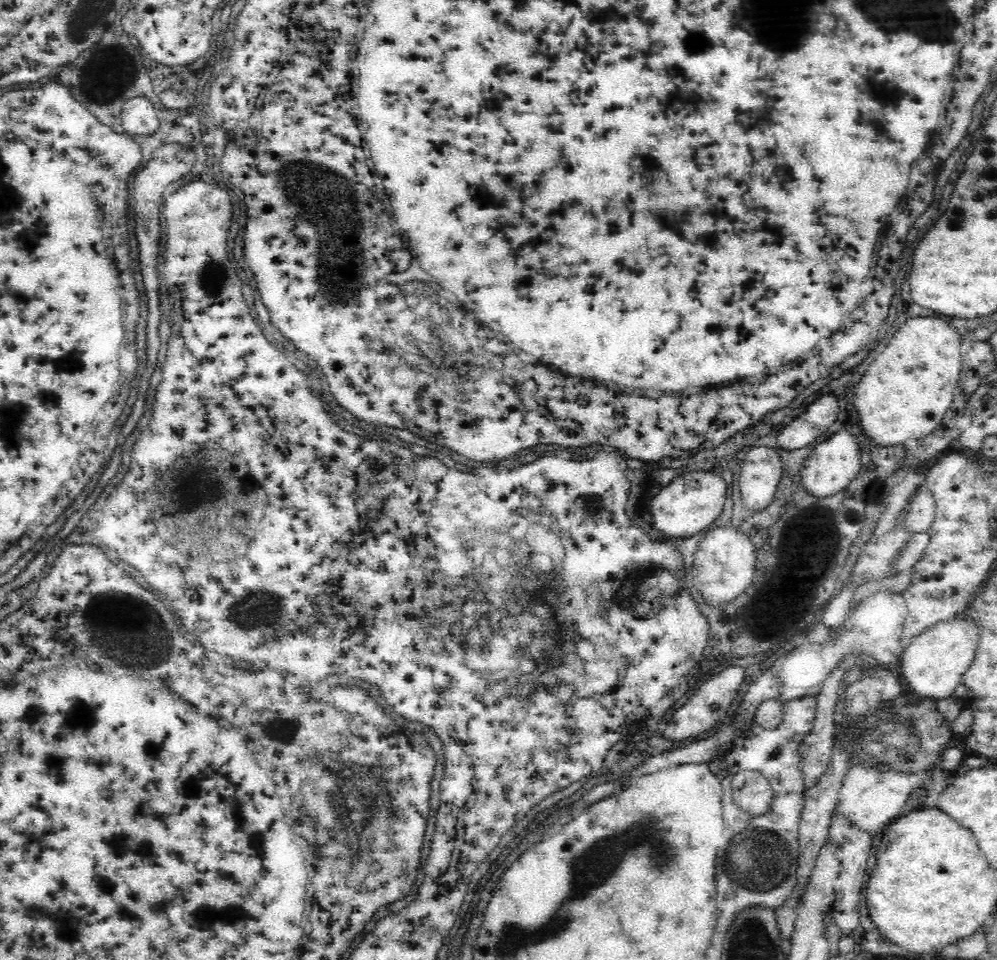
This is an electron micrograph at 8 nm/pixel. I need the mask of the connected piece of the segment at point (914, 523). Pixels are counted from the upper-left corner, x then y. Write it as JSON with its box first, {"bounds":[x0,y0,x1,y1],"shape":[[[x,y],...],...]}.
{"bounds":[905,486,935,537],"shape":[[[926,486],[920,487],[917,495],[909,504],[909,511],[905,516],[905,521],[914,534],[919,537],[925,537],[928,529],[934,522],[935,512],[934,497],[930,494]]]}

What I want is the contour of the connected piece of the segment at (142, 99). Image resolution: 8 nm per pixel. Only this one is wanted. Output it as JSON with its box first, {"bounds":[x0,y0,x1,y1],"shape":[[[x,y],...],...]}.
{"bounds":[122,96,158,134],"shape":[[[134,96],[122,104],[124,128],[130,134],[152,134],[158,128],[158,114],[146,96]]]}

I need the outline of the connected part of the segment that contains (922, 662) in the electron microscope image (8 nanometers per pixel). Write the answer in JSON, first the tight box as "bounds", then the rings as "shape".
{"bounds":[898,614,975,702],"shape":[[[961,614],[949,623],[936,624],[911,639],[903,647],[898,672],[904,691],[910,692],[917,700],[930,699],[938,702],[950,698],[961,683],[962,673],[970,667],[974,657],[974,634],[975,628],[962,620]]]}

